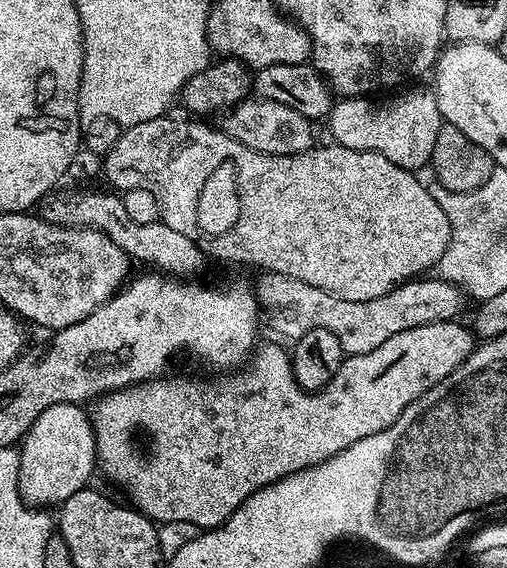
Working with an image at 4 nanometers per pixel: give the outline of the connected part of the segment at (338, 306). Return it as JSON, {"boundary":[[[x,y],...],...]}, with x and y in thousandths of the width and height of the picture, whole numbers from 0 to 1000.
{"boundary":[[[519,481],[513,489],[511,496],[501,496],[499,507],[525,570],[529,565],[554,592],[568,597],[592,593],[602,590],[602,583],[619,579],[657,583],[684,625],[720,625],[720,618],[751,611],[759,597],[775,597],[775,590],[791,590],[815,576],[846,572],[856,565],[899,563],[907,556],[905,542],[917,532],[905,504],[872,491],[813,491],[744,526],[690,530],[649,519],[649,512],[633,512],[633,505],[609,505],[609,498],[594,498],[594,491],[570,491],[544,481]]]}

